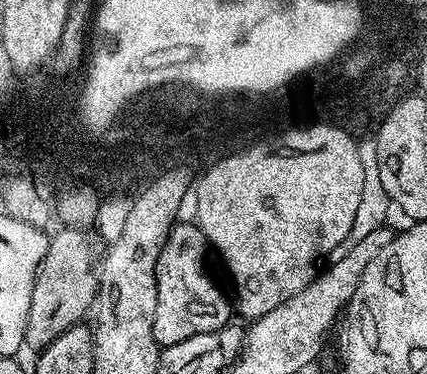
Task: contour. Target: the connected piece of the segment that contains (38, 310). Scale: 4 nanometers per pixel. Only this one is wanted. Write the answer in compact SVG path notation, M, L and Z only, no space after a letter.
M67 226L47 240L45 257L38 266L37 279L33 283L32 300L29 304L28 322L25 324L25 344L41 351L58 334L74 324L79 324L88 309L95 306L99 288L96 262L98 251L90 231Z

